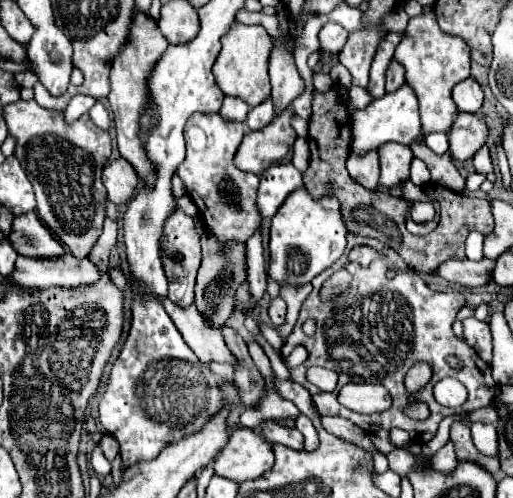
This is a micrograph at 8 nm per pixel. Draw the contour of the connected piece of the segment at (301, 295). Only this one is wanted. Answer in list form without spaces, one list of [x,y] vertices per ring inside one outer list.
[[[305,284],[305,286],[283,286],[281,288],[281,298],[287,302],[287,320],[281,328],[277,328],[279,336],[285,338],[291,334],[295,322],[297,322],[297,314],[299,314],[299,308],[303,304],[303,300],[307,298],[307,294],[311,292],[311,284]]]

